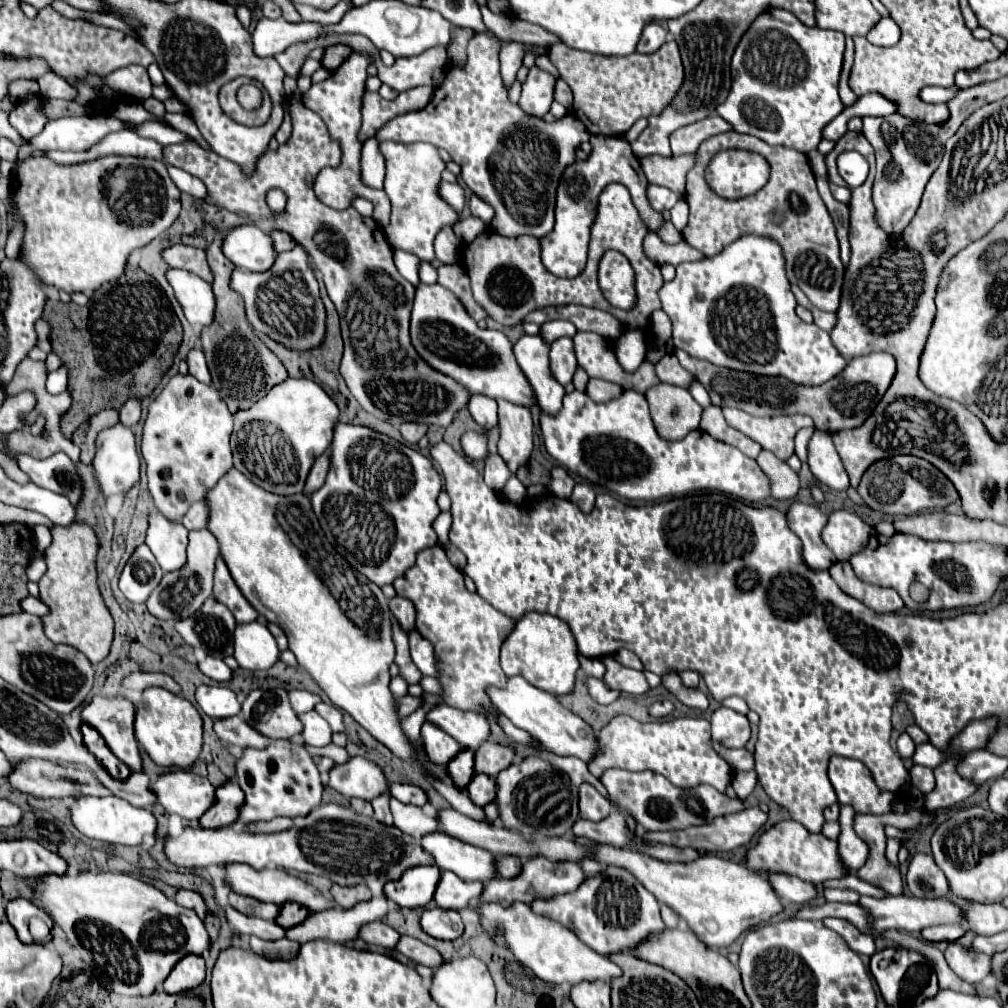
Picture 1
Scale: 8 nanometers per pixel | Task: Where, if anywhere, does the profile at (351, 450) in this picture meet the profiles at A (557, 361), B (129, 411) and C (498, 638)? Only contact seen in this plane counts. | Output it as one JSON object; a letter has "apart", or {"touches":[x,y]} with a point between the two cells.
{"A":"apart","B":"apart","C":{"touches":[414,560]}}

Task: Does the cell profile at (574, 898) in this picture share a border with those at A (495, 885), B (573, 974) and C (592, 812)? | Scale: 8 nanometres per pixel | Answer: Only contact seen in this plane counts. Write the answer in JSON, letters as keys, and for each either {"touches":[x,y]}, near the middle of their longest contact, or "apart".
{"A":{"touches":[559,894]},"B":{"touches":[569,930]},"C":"apart"}

